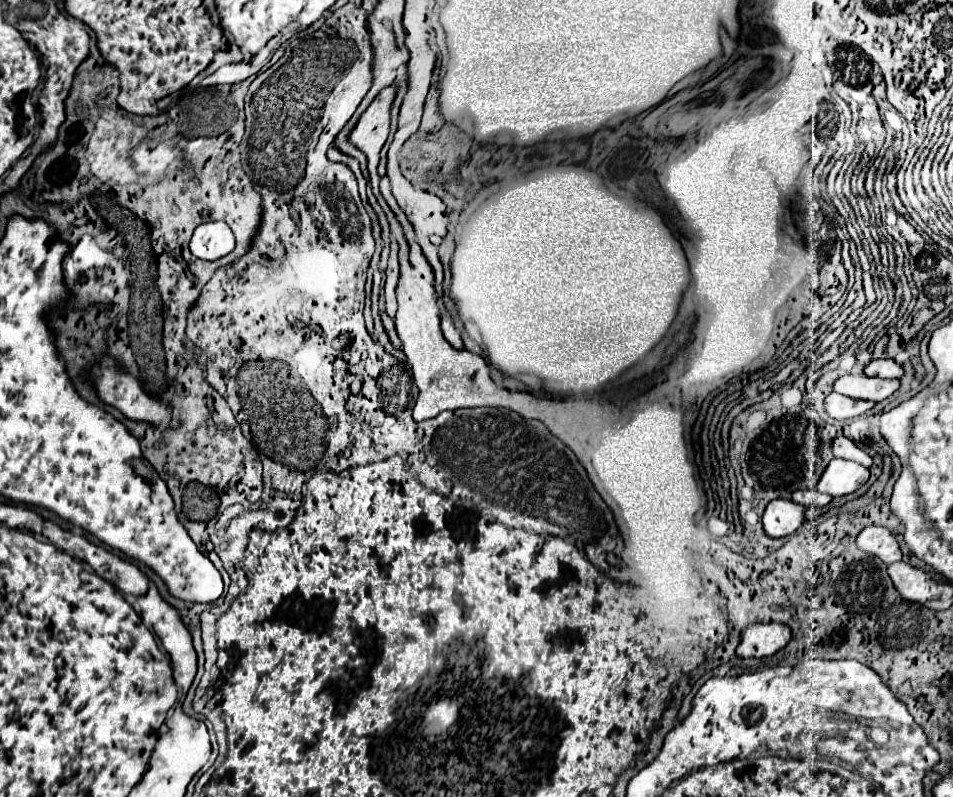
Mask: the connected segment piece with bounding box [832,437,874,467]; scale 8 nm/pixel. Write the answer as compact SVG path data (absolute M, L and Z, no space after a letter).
M836 437L834 443L832 443L832 451L834 451L836 457L862 463L864 467L872 467L872 463L874 463L872 455L868 455L868 453L862 451L862 449L858 449L858 447L854 445L854 441L848 439L848 437Z

